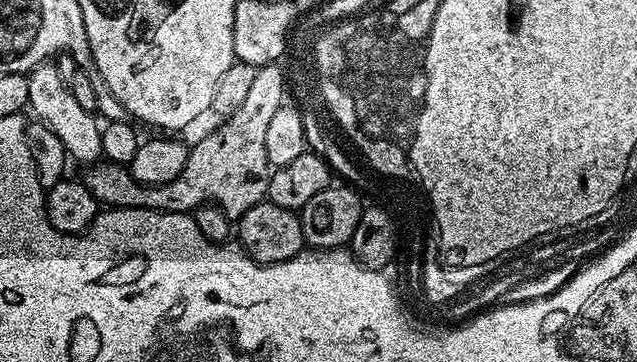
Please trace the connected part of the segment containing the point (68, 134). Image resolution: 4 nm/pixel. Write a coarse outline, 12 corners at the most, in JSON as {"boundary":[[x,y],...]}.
{"boundary":[[52,60],[28,74],[28,112],[66,154],[97,163],[101,125]]}

